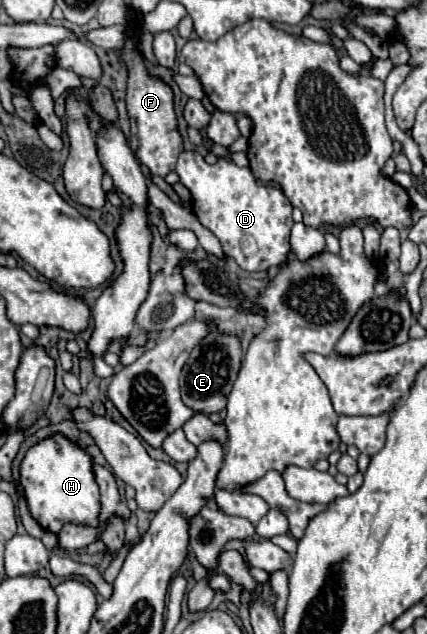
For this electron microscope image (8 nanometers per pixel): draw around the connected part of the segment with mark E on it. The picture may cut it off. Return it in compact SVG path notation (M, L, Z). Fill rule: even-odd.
M216 328L206 334L194 346L190 352L188 362L182 368L182 380L180 380L180 390L182 390L182 400L188 408L204 414L220 412L226 408L226 398L232 390L232 384L240 372L240 362L242 362L242 346L240 338L234 334L222 334Z

